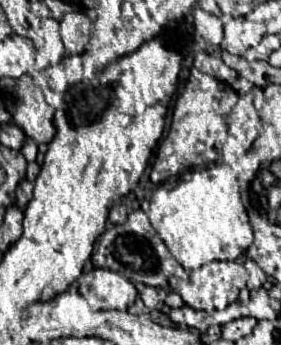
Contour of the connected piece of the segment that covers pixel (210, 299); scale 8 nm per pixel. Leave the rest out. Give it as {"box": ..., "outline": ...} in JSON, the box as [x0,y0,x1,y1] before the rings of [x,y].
{"box":[170,261,246,309],"outline":[[[212,261],[202,265],[200,269],[188,271],[186,277],[170,277],[170,287],[182,297],[184,305],[192,309],[224,309],[232,301],[238,299],[238,291],[246,287],[246,269],[236,261]]]}

